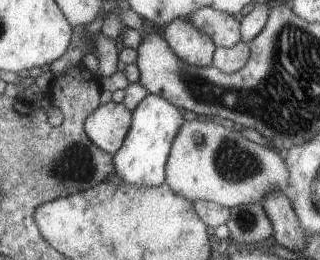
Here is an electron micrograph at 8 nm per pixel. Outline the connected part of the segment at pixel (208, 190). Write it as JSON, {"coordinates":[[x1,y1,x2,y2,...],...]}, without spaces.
{"coordinates":[[183,121,166,160,165,183,191,203,207,201,227,208,260,203,271,191,283,193,289,201,295,195,282,152,256,145,235,129,211,121]]}

